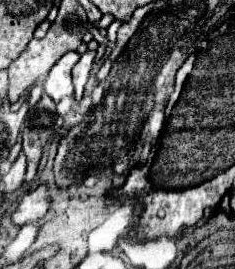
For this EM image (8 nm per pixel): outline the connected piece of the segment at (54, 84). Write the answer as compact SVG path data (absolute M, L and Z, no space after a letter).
M75 51L65 53L65 55L53 65L53 69L49 71L43 89L45 89L45 93L47 93L55 103L59 103L63 97L73 95L71 69L73 69L73 65L75 65L77 61L79 61L79 53L75 53Z

